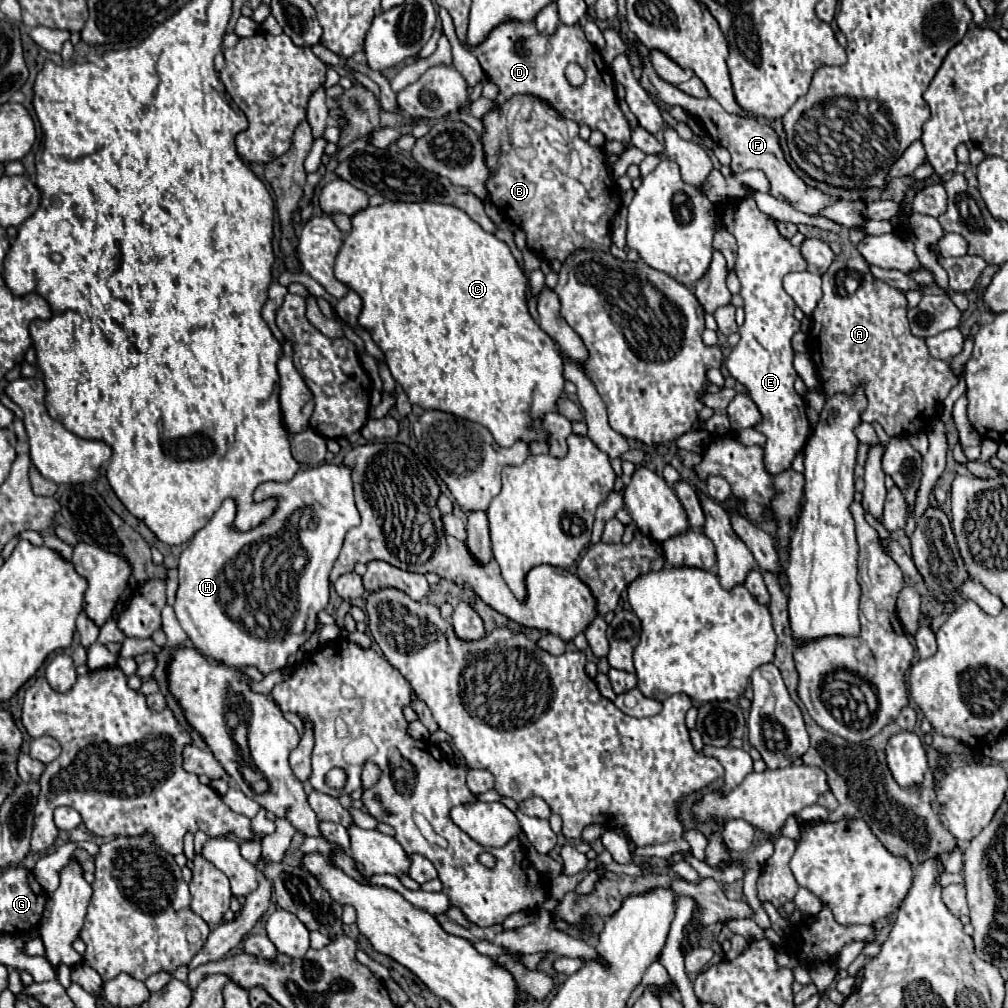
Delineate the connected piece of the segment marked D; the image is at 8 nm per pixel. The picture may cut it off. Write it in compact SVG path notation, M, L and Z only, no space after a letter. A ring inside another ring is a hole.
M507 21L495 27L481 45L467 45L467 49L479 59L487 79L499 87L495 105L501 105L515 93L531 93L551 103L563 117L603 131L609 141L617 139L629 145L629 123L617 105L613 73L609 73L601 53L587 41L581 25L559 25L555 35L543 37L537 33L533 21ZM571 61L579 63L585 71L585 83L579 87L573 87L565 77L565 67Z

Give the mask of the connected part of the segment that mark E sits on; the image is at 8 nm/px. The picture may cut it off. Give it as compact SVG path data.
M749 187L749 195L729 203L721 209L719 219L723 227L737 239L739 253L735 263L735 275L741 283L741 297L745 301L745 323L739 327L741 341L731 349L725 365L729 373L745 385L749 397L759 407L763 423L755 429L767 437L765 443L765 465L771 475L779 475L783 469L789 469L795 455L805 447L811 425L805 415L805 401L795 391L793 383L797 373L793 369L793 347L791 337L799 331L799 321L793 317L795 301L783 289L783 277L791 271L805 271L807 261L799 253L799 247L793 247L785 239L775 219L757 209L755 199L751 197L755 189Z

